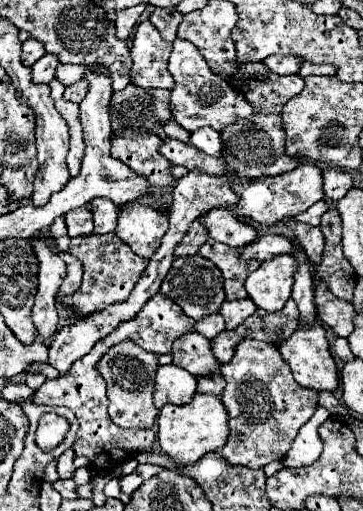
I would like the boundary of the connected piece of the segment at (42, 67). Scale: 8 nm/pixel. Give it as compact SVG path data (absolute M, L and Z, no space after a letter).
M44 55L40 57L34 65L32 65L32 83L50 83L54 79L54 71L58 65L58 57L56 55Z

